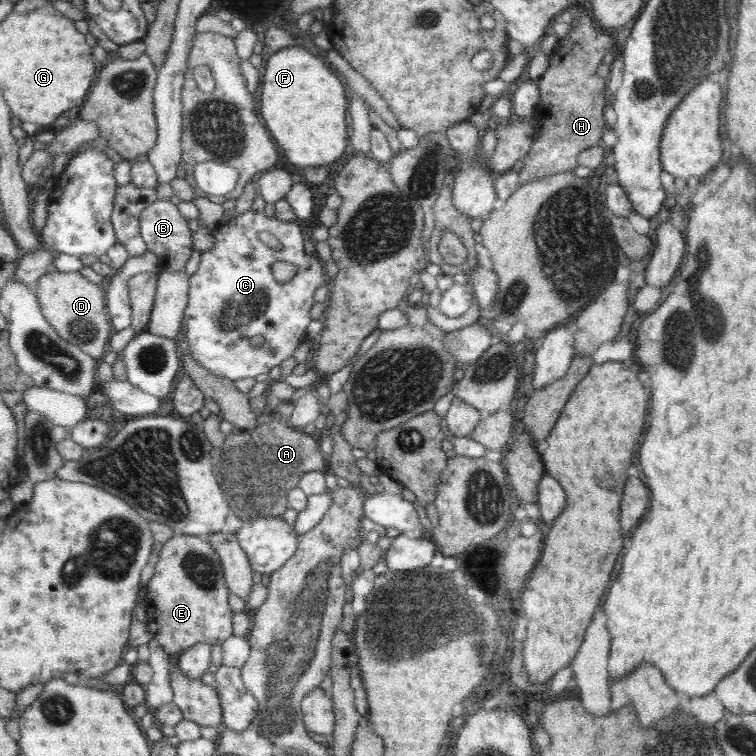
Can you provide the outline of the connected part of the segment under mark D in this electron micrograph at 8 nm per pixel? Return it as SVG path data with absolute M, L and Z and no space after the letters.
M51 269L32 286L38 297L44 318L54 327L60 338L78 345L94 359L102 359L108 351L108 342L114 328L105 305L105 286L99 286L76 272Z

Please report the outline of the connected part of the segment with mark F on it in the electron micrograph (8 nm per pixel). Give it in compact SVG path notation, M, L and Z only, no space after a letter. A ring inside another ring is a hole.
M297 45L289 46L286 48L281 48L277 50L272 56L270 56L265 61L265 67L261 71L264 74L264 78L262 78L262 83L260 83L262 87L262 94L260 94L260 114L264 117L264 122L266 122L266 128L270 130L269 134L272 134L273 141L276 142L276 145L279 149L284 150L285 157L288 159L290 164L294 164L294 166L304 166L306 167L320 167L320 166L330 166L333 162L336 162L344 151L346 150L347 144L346 141L349 139L348 132L346 131L346 112L350 102L350 94L346 94L348 92L345 83L343 80L336 74L333 69L330 68L320 57L311 54L308 50L304 49L304 47L299 47Z

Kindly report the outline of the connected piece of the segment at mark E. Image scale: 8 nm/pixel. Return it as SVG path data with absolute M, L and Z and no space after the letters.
M175 533L162 546L154 576L146 586L146 595L143 597L148 619L146 626L168 656L178 657L183 650L198 643L222 644L233 635L233 611L228 604L228 596L230 590L226 585L220 557L216 555L206 537Z

